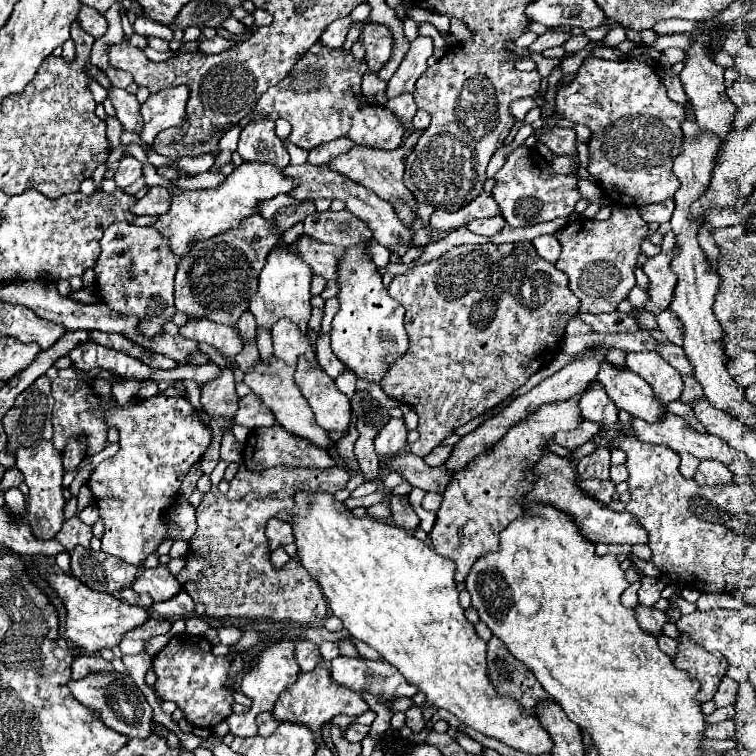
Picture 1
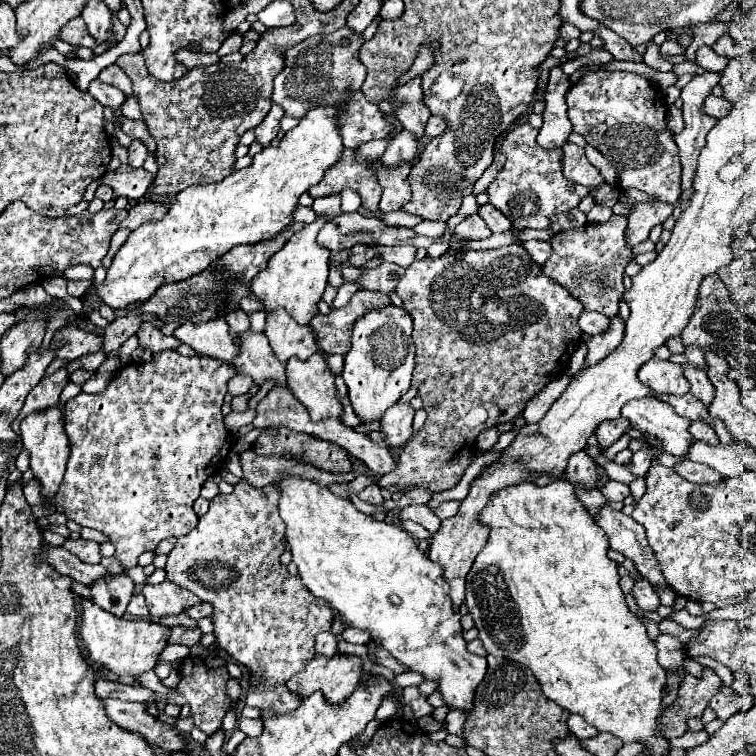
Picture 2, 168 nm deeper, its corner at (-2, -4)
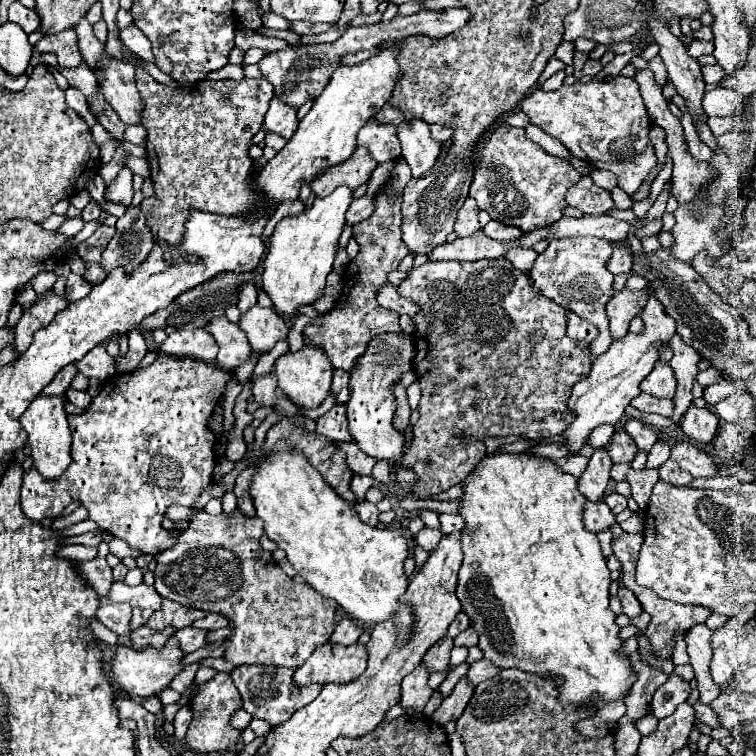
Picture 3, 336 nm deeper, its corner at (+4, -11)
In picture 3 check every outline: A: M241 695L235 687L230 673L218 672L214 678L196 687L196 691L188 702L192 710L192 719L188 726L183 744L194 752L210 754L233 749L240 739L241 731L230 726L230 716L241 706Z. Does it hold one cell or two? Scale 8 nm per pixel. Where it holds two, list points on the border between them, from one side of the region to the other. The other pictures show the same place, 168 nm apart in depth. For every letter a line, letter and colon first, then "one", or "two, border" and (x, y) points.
A: one

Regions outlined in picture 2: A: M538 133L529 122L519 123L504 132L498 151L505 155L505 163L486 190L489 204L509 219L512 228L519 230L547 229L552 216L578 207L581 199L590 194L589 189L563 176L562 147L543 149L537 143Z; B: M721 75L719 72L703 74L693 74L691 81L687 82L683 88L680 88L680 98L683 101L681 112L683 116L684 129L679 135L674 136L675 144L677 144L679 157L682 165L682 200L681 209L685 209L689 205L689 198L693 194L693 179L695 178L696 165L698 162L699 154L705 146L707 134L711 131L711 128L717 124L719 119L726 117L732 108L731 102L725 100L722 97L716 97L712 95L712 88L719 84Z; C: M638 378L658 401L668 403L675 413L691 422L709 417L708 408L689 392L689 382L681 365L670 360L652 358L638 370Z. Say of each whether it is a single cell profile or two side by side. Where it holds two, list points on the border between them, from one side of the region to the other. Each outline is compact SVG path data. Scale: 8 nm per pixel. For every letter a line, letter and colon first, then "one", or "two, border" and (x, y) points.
A: one
B: two, border (711, 93), (702, 102), (702, 108), (717, 120)
C: two, border (688, 392), (679, 395), (656, 396)

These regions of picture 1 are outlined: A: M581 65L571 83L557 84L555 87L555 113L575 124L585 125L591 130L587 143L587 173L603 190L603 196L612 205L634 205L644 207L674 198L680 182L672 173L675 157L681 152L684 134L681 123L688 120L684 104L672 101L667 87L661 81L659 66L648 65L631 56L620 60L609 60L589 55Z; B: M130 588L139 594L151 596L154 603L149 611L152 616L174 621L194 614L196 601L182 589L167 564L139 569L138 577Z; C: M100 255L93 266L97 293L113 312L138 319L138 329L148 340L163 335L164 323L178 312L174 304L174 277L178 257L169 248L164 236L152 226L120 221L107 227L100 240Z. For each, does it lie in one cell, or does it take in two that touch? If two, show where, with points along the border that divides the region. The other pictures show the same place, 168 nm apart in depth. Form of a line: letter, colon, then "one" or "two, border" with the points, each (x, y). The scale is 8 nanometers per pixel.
A: one
B: two, border (181, 590), (167, 600), (154, 602)
C: one

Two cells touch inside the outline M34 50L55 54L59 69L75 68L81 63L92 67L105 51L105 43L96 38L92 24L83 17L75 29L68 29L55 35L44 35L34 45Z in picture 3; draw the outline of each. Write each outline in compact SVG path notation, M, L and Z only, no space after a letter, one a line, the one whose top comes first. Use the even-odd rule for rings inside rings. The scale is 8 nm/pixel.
M85 17L76 24L74 31L78 36L79 51L83 57L83 63L90 67L95 66L96 60L99 60L99 56L105 51L105 43L96 38L92 24Z
M74 29L58 32L55 35L44 35L35 45L34 50L40 53L52 52L59 62L58 68L75 68L83 63L79 51L78 36Z

